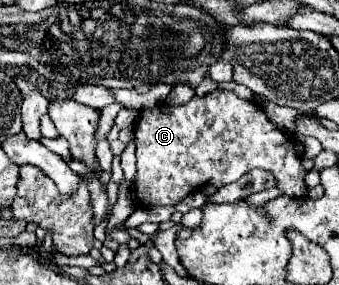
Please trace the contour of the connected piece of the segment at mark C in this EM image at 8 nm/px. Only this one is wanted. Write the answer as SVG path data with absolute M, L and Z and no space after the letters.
M215 90L203 98L195 96L191 102L183 106L169 106L159 104L155 108L143 110L141 118L135 126L135 144L137 144L137 176L135 176L135 194L143 208L151 206L175 206L187 194L199 190L201 186L225 186L245 172L259 168L273 174L277 188L285 196L307 196L309 188L305 184L307 170L301 166L301 156L297 152L297 142L287 132L279 130L265 114L265 110L251 102L239 98L235 92L229 90Z

